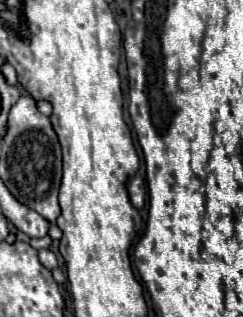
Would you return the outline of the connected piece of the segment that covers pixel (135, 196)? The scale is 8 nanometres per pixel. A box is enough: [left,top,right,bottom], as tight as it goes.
[128,175,147,209]

